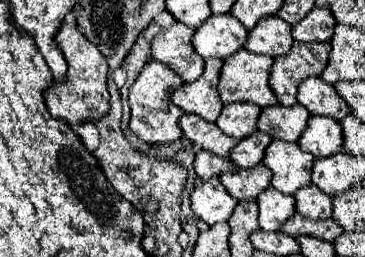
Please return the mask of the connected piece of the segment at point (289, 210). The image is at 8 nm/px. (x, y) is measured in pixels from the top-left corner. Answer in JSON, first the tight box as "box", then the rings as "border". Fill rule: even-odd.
{"box":[257,186,295,232],"border":[[[269,186],[257,198],[259,204],[259,226],[265,232],[279,232],[281,226],[295,216],[295,198],[277,192]]]}

